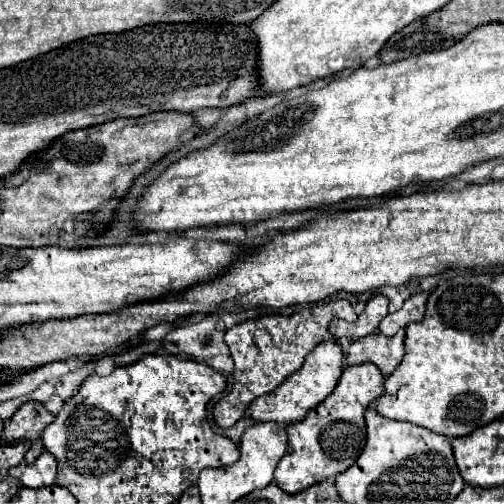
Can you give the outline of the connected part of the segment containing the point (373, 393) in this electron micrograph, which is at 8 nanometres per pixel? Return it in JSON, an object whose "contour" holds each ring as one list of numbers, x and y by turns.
{"contour":[[375,364,347,366,331,396,309,410,305,420,287,426,289,448,275,468,275,482,287,494,297,494,327,478,345,472,365,446,365,410,383,394,383,374]]}

